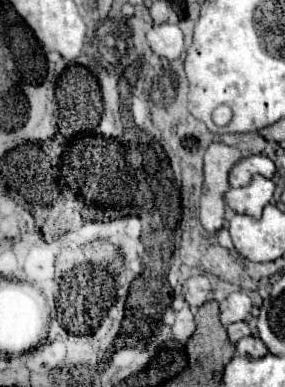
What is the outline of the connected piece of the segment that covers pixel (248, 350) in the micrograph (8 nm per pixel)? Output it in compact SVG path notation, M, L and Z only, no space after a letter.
M252 335L240 339L236 343L236 351L238 351L238 355L248 357L248 359L260 359L260 357L264 357L268 353L268 349L262 343L262 339L260 337L252 337Z

